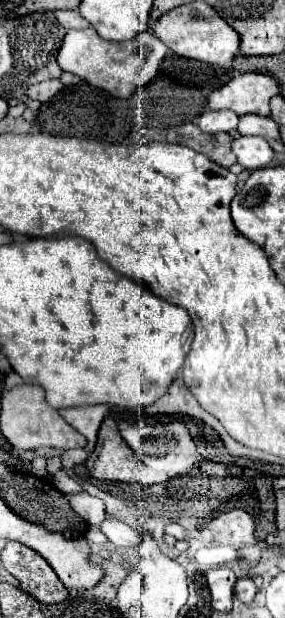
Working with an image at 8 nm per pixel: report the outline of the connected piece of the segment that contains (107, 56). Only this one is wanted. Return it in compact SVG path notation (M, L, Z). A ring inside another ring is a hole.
M151 21L147 29L141 31L135 39L123 41L123 43L101 39L93 27L81 29L81 31L67 31L63 45L59 49L59 55L57 55L57 63L63 71L69 71L85 79L93 87L105 89L113 97L127 99L131 97L135 89L149 83L157 75L157 69L165 55L167 55L167 47L163 45L163 41L155 37L153 21Z

